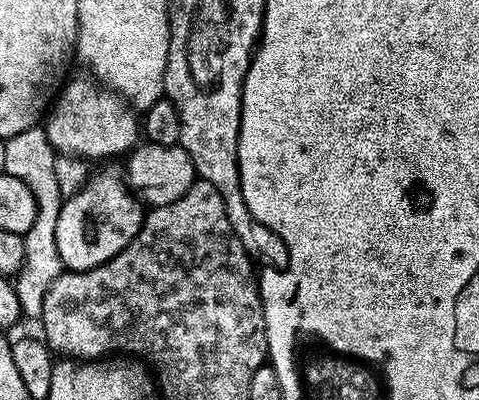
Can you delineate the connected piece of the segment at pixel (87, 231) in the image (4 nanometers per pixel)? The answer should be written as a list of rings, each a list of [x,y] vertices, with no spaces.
[[[117,171],[90,174],[83,189],[75,197],[64,200],[55,228],[55,242],[64,270],[95,269],[111,261],[139,233],[146,212],[141,200],[129,190],[126,176]]]

